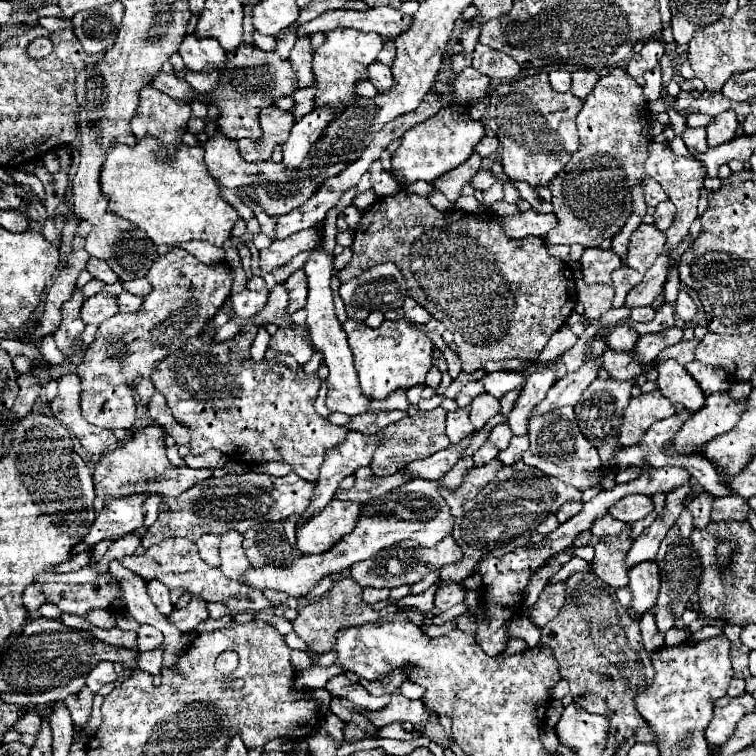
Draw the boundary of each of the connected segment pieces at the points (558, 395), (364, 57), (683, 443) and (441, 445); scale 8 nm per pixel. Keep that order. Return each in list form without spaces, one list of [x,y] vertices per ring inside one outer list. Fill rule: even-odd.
[[[594,357],[594,359],[588,359],[578,371],[568,373],[566,377],[556,381],[550,387],[546,399],[538,403],[538,407],[534,407],[530,419],[544,415],[548,411],[554,411],[558,407],[564,407],[564,405],[576,405],[584,389],[596,379],[596,373],[600,367],[602,367],[602,357]]]
[[[336,29],[326,33],[326,41],[322,47],[316,49],[312,59],[312,71],[316,77],[316,99],[314,107],[324,105],[344,105],[348,107],[354,103],[356,95],[356,83],[368,79],[366,71],[368,65],[372,65],[384,47],[384,41],[378,33],[362,33],[354,29]]]
[[[716,391],[706,397],[704,407],[692,413],[674,437],[674,447],[678,453],[694,453],[696,445],[708,443],[716,435],[730,431],[742,411],[746,411],[746,399],[734,399],[730,391]]]
[[[438,407],[434,411],[420,411],[420,415],[414,415],[414,417],[407,416],[406,419],[401,419],[388,425],[386,429],[381,429],[380,441],[382,443],[378,443],[379,447],[369,465],[374,475],[392,475],[416,459],[426,459],[434,455],[436,451],[446,449],[450,441],[444,433],[444,421],[446,421],[446,411]]]

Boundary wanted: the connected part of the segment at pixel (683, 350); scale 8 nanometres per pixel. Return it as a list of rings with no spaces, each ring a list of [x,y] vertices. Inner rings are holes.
[[[692,339],[692,341],[680,341],[672,347],[666,347],[666,351],[662,351],[648,367],[650,369],[656,369],[658,365],[664,363],[664,359],[676,359],[680,365],[688,363],[688,361],[694,361],[694,351],[696,351],[696,345],[698,345],[698,339]]]

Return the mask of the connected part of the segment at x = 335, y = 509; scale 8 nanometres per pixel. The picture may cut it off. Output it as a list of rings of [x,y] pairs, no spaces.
[[[332,499],[314,519],[300,519],[296,523],[298,549],[302,553],[324,553],[346,533],[350,533],[358,521],[362,505],[352,501]]]

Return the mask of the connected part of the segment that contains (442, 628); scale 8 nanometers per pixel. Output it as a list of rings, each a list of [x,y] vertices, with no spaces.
[[[454,617],[452,621],[446,621],[446,623],[442,623],[442,625],[422,625],[420,629],[422,629],[422,633],[428,635],[428,637],[440,637],[440,635],[446,635],[446,633],[454,631],[454,629],[456,629],[456,621],[458,621],[458,617]]]

